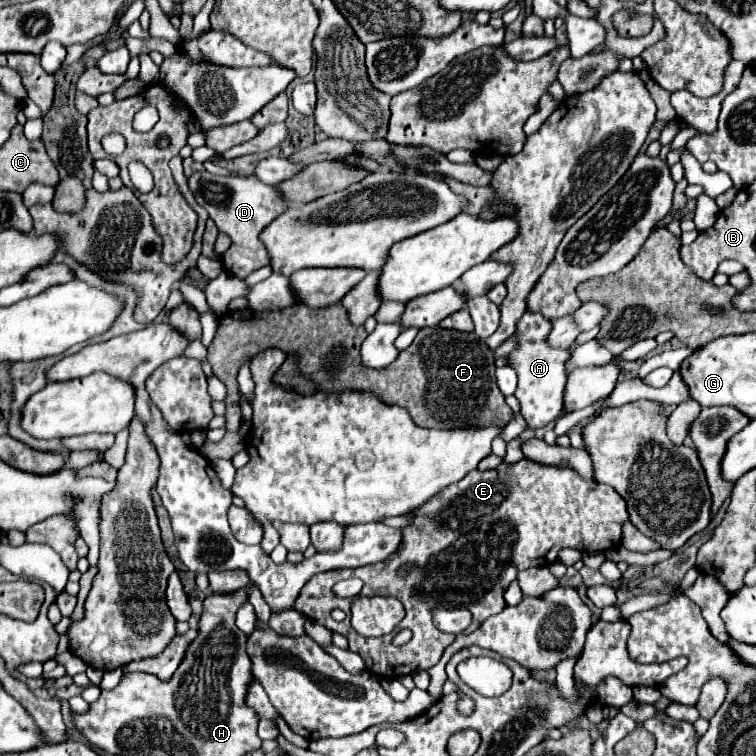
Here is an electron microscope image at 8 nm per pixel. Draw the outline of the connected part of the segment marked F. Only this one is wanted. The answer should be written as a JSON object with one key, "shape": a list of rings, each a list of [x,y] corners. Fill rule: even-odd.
{"shape":[[[340,300],[316,310],[304,304],[286,308],[286,316],[282,310],[254,312],[254,322],[250,308],[224,314],[218,320],[218,334],[208,348],[208,362],[227,388],[224,400],[226,434],[220,442],[202,446],[200,454],[210,462],[218,458],[232,460],[244,448],[238,434],[240,406],[236,374],[244,358],[254,358],[264,348],[280,348],[288,354],[296,352],[300,356],[300,370],[316,382],[318,390],[372,390],[384,402],[408,408],[412,420],[424,428],[470,428],[484,424],[506,426],[512,418],[512,410],[506,406],[504,394],[496,384],[494,354],[480,338],[476,338],[476,334],[444,330],[438,326],[424,328],[416,334],[412,346],[402,350],[384,370],[368,370],[368,366],[360,362],[360,346],[366,336],[364,326],[352,326],[352,322],[348,322],[348,314]]]}

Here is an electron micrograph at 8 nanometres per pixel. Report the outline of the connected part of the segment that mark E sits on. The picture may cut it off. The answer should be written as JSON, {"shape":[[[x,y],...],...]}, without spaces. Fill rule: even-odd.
{"shape":[[[528,458],[516,464],[502,462],[494,470],[472,470],[466,478],[446,486],[436,498],[416,508],[412,516],[412,524],[404,526],[406,532],[402,534],[398,550],[388,560],[362,568],[316,574],[302,588],[292,606],[306,618],[346,636],[350,650],[364,658],[366,670],[386,678],[428,670],[442,658],[446,646],[454,642],[454,634],[444,634],[434,626],[434,608],[468,608],[472,612],[472,624],[464,634],[470,634],[486,618],[498,614],[506,606],[504,592],[520,570],[556,562],[562,548],[606,552],[620,544],[622,524],[628,522],[626,502],[612,486],[588,482],[568,466],[540,466]],[[406,564],[414,564],[416,570],[400,576],[398,568]],[[348,576],[358,576],[364,582],[360,596],[406,598],[406,618],[400,622],[398,632],[406,626],[412,632],[410,642],[394,646],[394,632],[380,638],[366,638],[350,626],[352,600],[336,598],[332,592],[332,586]],[[334,608],[344,610],[348,618],[344,622],[334,622],[330,618]]]}

